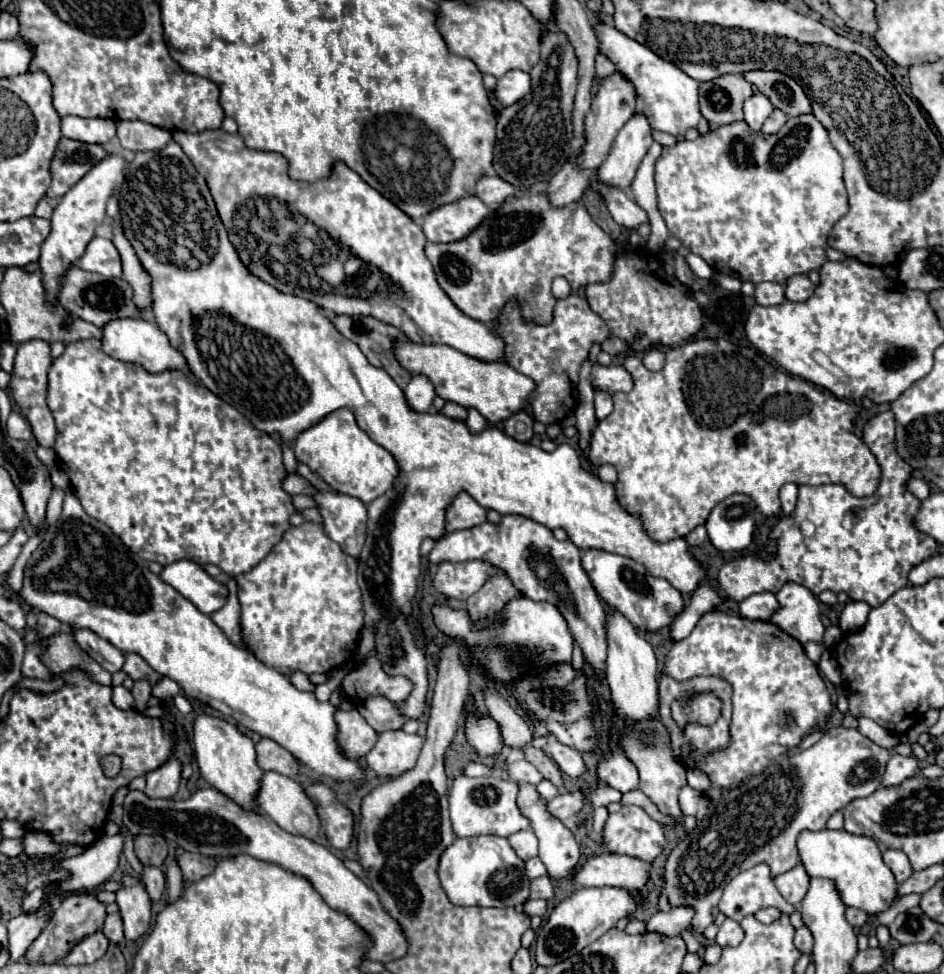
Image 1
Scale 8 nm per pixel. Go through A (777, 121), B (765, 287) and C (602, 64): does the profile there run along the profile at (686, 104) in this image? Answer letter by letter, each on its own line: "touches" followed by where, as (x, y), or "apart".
A: apart
B: apart
C: touches (610, 59)

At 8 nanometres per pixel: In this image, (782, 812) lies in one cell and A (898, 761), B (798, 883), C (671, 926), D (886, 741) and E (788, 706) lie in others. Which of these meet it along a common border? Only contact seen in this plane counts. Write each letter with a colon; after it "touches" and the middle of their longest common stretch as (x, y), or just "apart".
A: touches (885, 769)
B: touches (787, 870)
C: touches (688, 907)
D: touches (873, 740)
E: touches (758, 773)

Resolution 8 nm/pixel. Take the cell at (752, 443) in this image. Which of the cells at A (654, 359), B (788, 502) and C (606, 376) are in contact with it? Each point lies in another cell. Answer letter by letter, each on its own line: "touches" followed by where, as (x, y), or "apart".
A: touches (657, 369)
B: touches (779, 491)
C: touches (631, 378)

